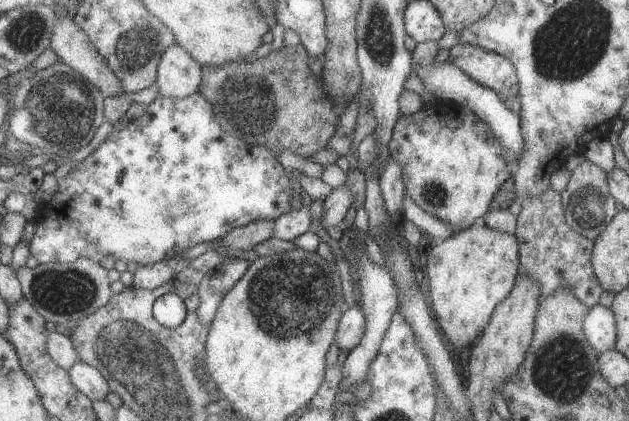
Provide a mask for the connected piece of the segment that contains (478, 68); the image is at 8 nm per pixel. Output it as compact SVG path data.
M470 44L450 48L449 61L478 84L494 90L502 101L519 95L519 78L512 62L500 54Z

